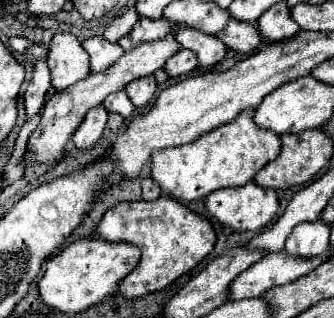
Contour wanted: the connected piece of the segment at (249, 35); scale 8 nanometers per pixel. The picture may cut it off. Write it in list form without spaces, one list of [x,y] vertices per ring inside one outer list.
[[[230,20],[230,24],[226,24],[226,28],[216,34],[216,38],[220,42],[224,42],[226,48],[230,48],[238,54],[250,54],[262,44],[262,38],[258,36],[256,26],[236,24],[236,20]]]

